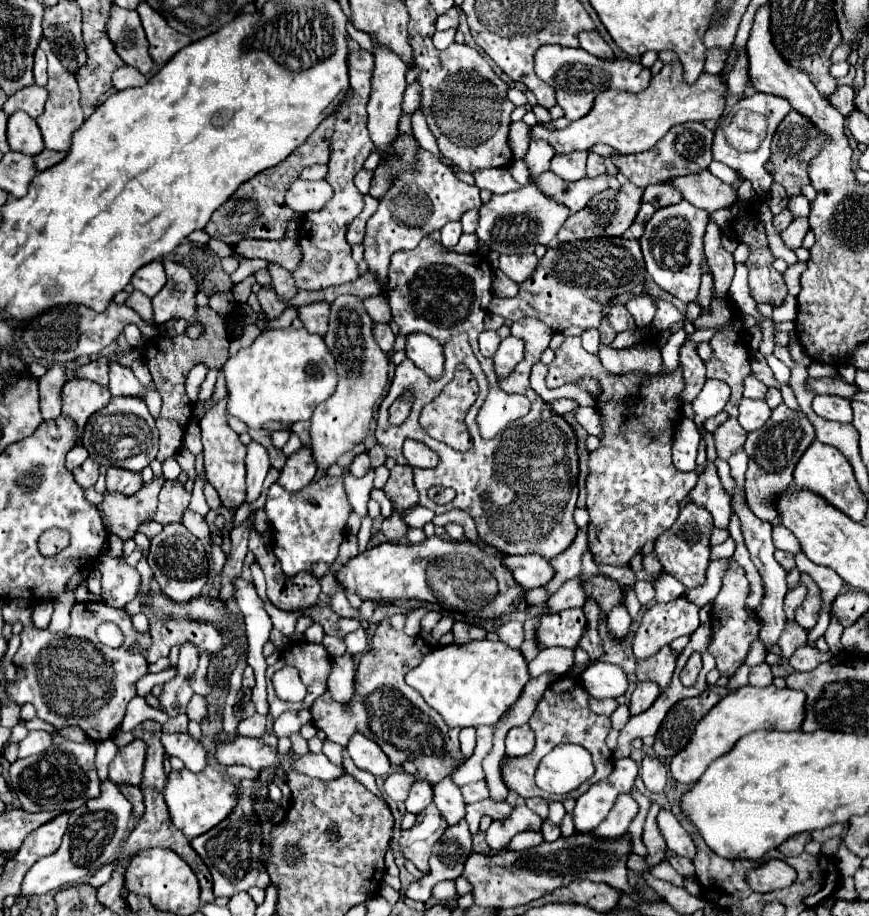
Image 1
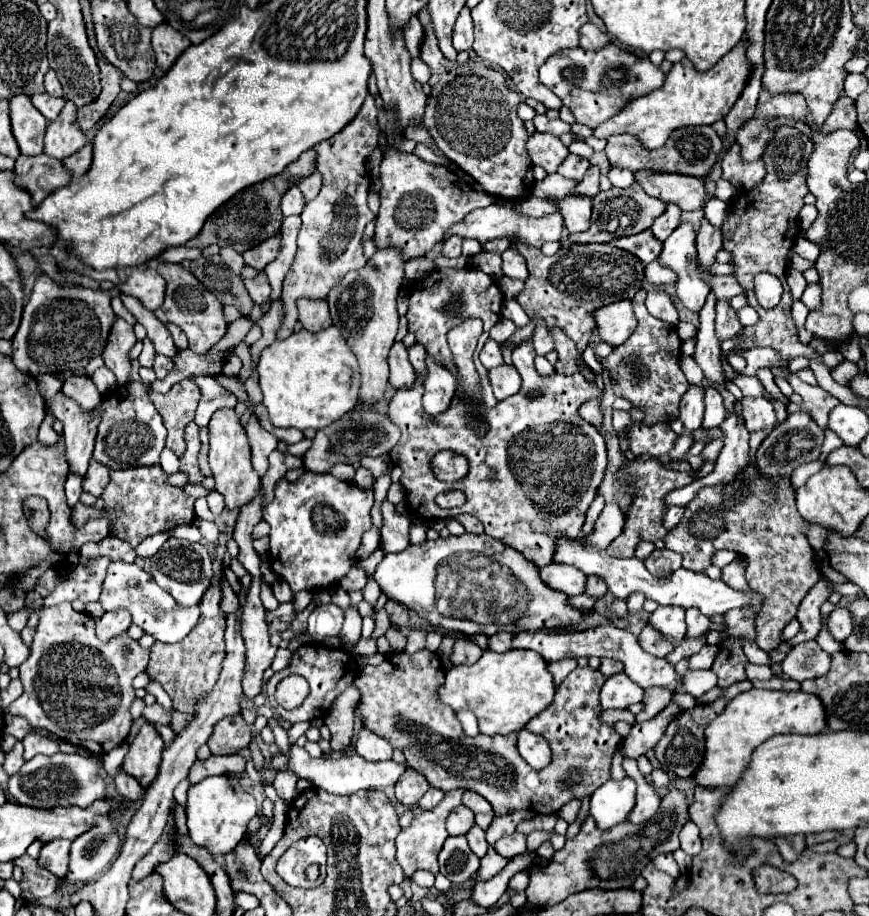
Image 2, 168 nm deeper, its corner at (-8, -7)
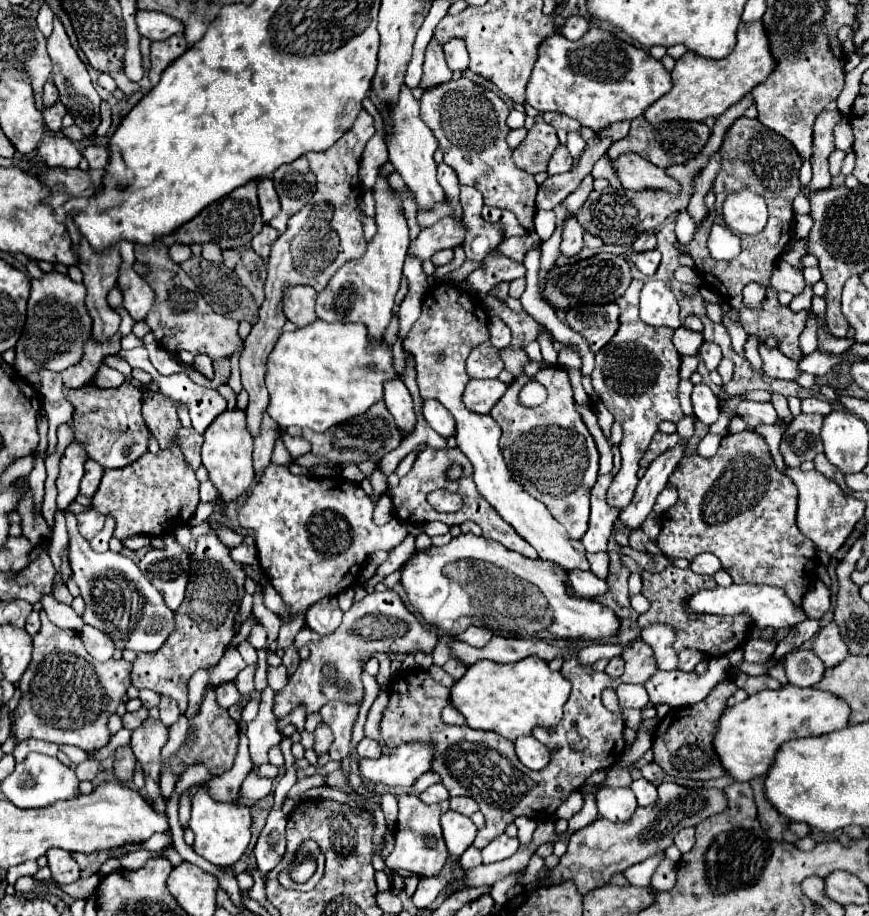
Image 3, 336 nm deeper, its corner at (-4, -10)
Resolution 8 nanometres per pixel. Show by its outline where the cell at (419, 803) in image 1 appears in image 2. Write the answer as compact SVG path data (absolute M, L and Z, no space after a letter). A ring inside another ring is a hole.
M430 787L430 789L426 791L426 795L418 801L418 807L422 807L422 809L434 809L434 807L442 801L442 797L444 797L444 793L442 793L440 789Z

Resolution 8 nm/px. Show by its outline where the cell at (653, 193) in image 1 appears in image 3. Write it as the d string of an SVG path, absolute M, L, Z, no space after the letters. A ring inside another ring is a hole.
M642 234L632 244L634 252L646 252L646 250L654 250L654 248L656 248L656 236L654 234Z

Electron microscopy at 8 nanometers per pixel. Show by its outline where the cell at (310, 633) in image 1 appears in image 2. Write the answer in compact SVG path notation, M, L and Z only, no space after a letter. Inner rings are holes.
M328 603L328 605L318 605L312 615L308 617L308 635L316 643L324 643L328 637L340 635L344 613L338 605Z

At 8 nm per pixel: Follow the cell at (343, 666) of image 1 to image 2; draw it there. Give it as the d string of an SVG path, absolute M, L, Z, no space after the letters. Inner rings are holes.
M362 727L360 733L358 733L358 739L356 739L356 751L360 757L364 757L366 761L386 761L386 759L392 759L392 747L386 739L374 735L370 729Z

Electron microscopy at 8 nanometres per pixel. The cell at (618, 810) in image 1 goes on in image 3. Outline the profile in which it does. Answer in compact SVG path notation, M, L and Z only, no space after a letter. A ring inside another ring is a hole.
M644 778L634 780L634 782L630 784L630 788L632 788L632 792L634 792L636 798L638 798L638 806L650 806L650 804L654 804L654 800L658 798L656 784L652 784L652 782L644 780Z

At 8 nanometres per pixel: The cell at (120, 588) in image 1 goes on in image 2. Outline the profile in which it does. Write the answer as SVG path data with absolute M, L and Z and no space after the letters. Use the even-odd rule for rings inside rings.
M122 607L118 611L106 611L96 623L96 635L102 641L106 641L106 639L126 631L130 625L132 625L130 611L122 611Z

